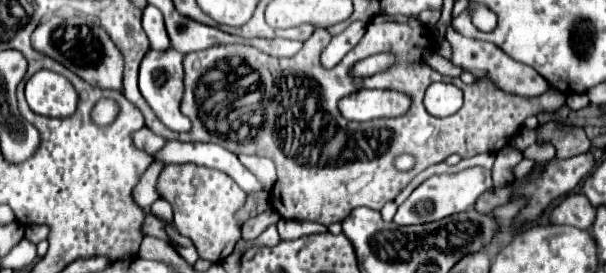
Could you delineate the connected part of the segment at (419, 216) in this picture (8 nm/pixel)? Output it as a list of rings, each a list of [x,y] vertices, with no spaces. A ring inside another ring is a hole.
[[[482,167],[466,169],[466,171],[460,171],[456,175],[430,177],[428,181],[418,185],[412,191],[412,195],[398,207],[398,211],[394,215],[394,223],[398,223],[398,225],[416,225],[416,223],[440,221],[440,219],[444,219],[448,215],[468,211],[474,205],[476,197],[482,195],[484,191],[490,191],[490,189],[492,189],[491,171],[486,171]]]

